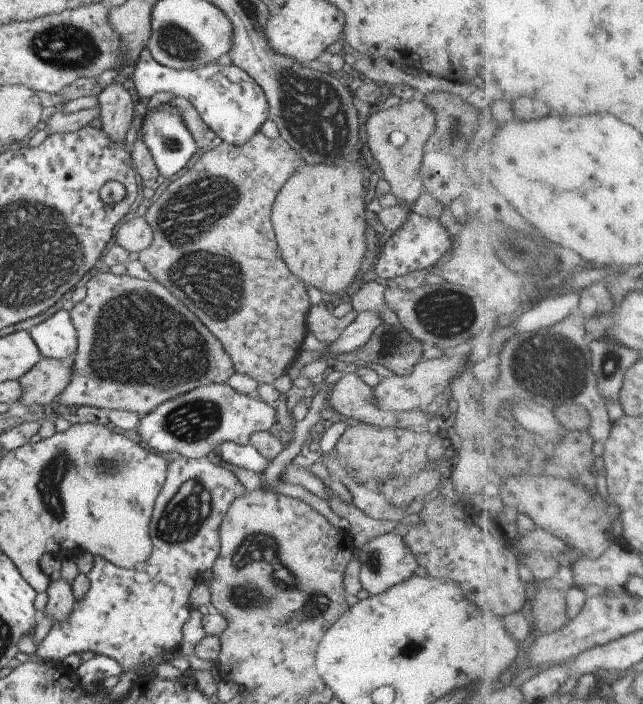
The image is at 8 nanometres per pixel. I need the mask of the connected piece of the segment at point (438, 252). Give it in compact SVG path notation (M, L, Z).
M413 211L404 216L398 229L382 245L378 245L374 273L385 280L391 281L397 276L411 274L415 270L434 267L435 262L451 250L451 238L454 231L446 229L434 217L421 216Z

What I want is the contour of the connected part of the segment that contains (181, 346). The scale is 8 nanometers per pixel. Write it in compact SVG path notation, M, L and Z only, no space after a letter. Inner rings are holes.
M97 271L84 287L83 300L68 312L76 332L76 349L71 356L72 375L61 393L60 406L127 408L144 416L166 400L201 385L225 383L235 374L228 354L213 344L217 340L211 332L159 283Z

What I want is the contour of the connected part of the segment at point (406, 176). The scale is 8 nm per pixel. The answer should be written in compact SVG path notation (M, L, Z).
M416 96L402 100L390 109L377 111L365 121L367 146L380 167L382 178L388 182L390 193L403 202L414 202L423 190L419 177L419 162L422 146L434 128L433 110Z

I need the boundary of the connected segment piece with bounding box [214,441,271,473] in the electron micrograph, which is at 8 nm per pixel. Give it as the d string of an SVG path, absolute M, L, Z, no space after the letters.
M225 441L214 448L214 453L221 462L234 464L257 473L263 472L271 461L271 459L263 458L249 443L238 445L231 441Z

